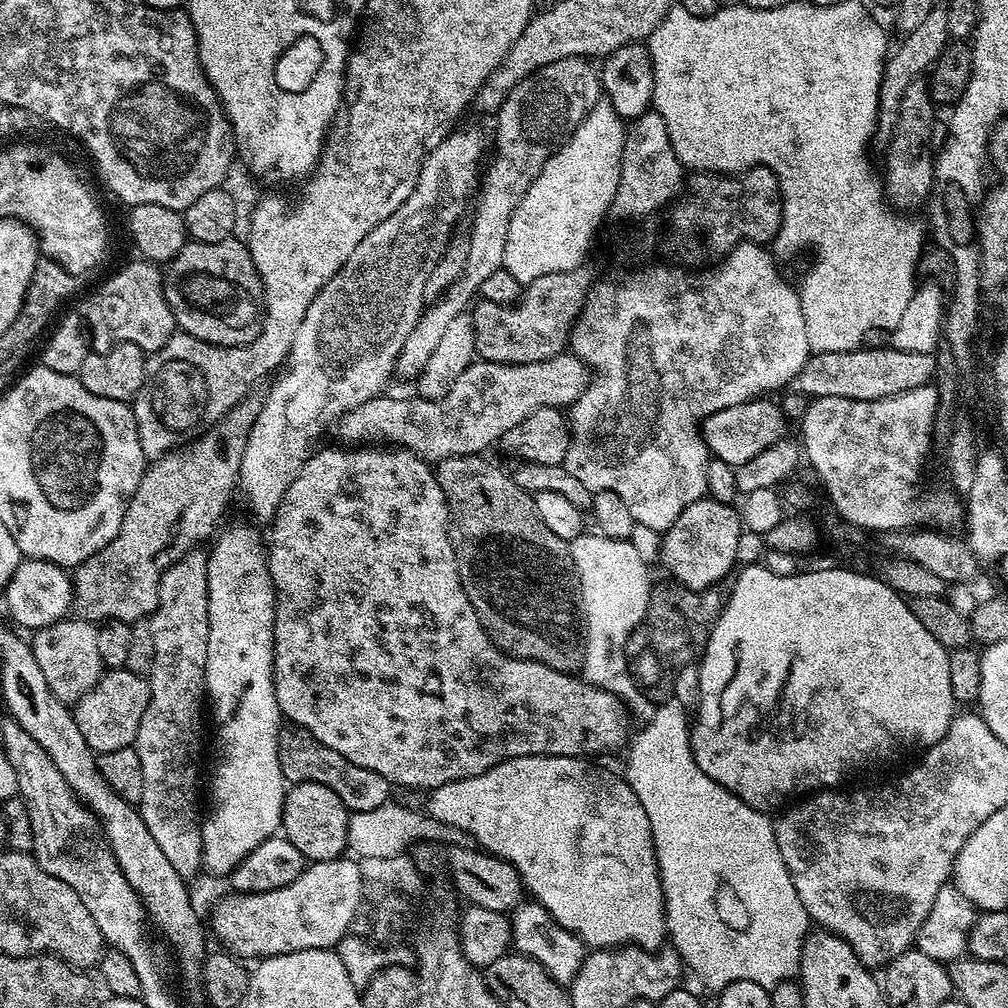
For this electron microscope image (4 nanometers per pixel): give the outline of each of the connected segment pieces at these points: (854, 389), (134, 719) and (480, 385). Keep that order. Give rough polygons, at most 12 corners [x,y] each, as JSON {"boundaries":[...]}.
{"boundaries":[[[817,352],[807,398],[881,400],[932,384],[933,353]],[[105,671],[72,708],[99,754],[135,745],[148,680]],[[571,354],[476,358],[442,399],[381,394],[341,416],[348,446],[429,462],[487,453],[589,379]]]}

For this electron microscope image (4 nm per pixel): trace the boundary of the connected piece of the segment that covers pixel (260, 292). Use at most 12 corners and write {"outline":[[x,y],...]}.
{"outline":[[243,239],[189,242],[168,261],[183,335],[258,338],[264,287]]}

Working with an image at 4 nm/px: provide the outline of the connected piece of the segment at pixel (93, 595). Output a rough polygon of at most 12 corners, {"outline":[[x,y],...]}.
{"outline":[[264,396],[145,467],[72,608],[133,625],[217,531]]}

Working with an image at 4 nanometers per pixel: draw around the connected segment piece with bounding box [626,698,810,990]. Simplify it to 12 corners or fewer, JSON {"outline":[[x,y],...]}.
{"outline":[[657,703],[628,785],[671,947],[713,990],[800,971],[776,829]]}

